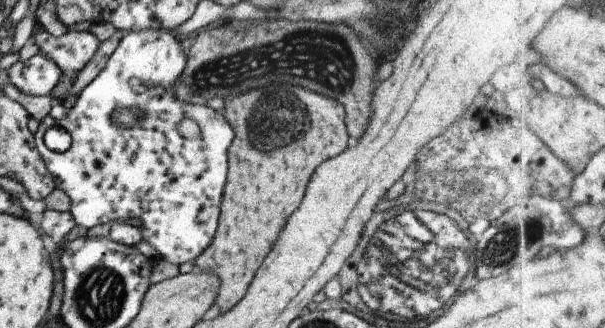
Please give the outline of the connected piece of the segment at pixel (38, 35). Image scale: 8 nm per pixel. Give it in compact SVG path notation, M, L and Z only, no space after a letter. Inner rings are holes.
M44 28L36 29L34 39L39 53L49 56L64 75L73 77L88 63L100 47L100 41L90 31L69 31L60 37L50 35Z

